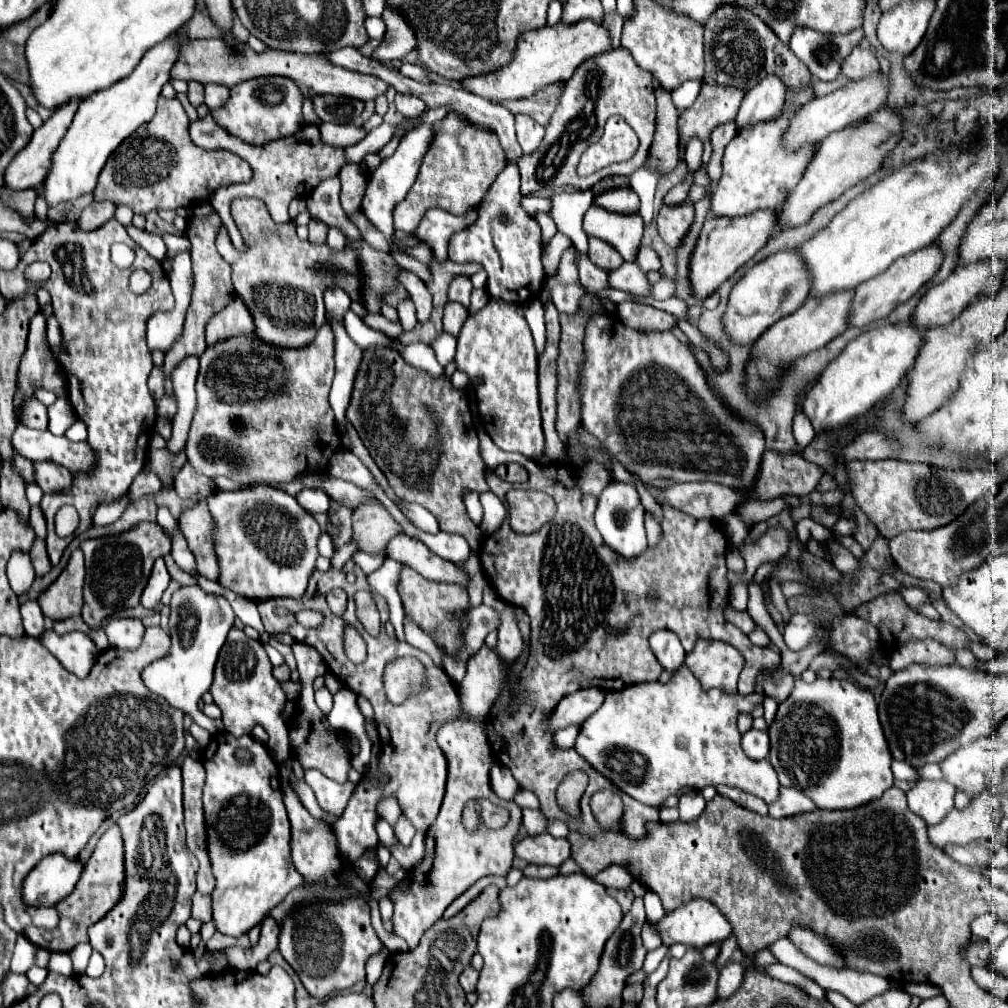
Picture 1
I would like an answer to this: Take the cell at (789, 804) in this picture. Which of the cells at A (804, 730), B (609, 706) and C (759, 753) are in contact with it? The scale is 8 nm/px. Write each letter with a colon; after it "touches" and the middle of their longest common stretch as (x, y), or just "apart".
A: touches (803, 794)
B: touches (777, 797)
C: apart

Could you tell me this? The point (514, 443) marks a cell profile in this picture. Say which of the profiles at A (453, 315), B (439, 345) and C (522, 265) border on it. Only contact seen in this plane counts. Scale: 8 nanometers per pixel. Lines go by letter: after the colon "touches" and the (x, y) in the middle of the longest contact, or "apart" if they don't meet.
A: touches (463, 325)
B: touches (455, 349)
C: touches (506, 301)

